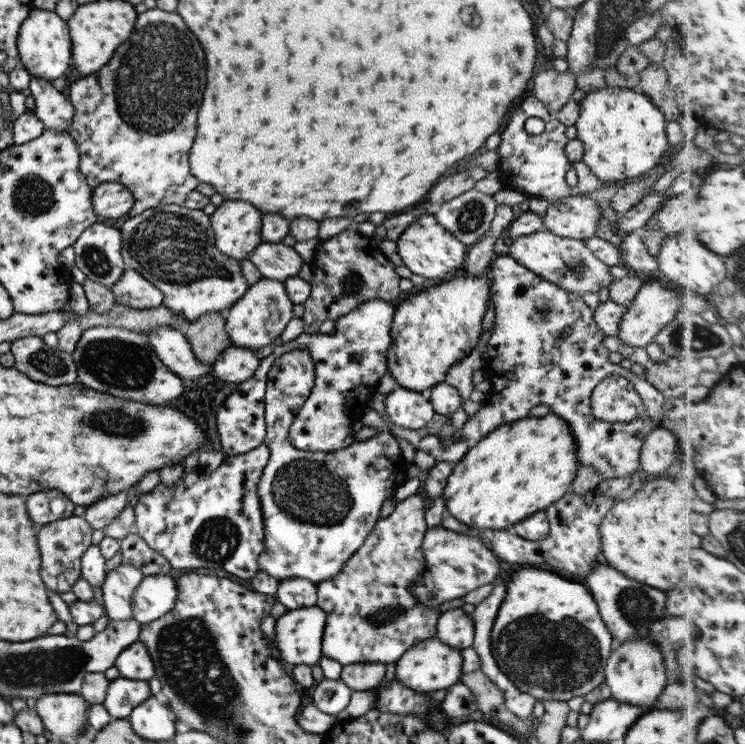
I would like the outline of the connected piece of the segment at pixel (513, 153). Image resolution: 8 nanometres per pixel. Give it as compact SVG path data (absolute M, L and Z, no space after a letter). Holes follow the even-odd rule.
M531 93L525 94L508 114L500 131L502 141L497 147L500 153L498 172L503 188L521 191L528 196L544 196L548 201L570 196L572 189L566 183L566 172L572 170L573 163L568 161L564 153L569 141L564 134L566 128L539 98ZM532 116L544 120L545 130L541 134L532 135L524 129L524 122Z

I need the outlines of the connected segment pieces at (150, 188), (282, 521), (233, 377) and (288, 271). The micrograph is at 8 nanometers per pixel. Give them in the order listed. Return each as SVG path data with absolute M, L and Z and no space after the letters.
M156 7L154 9L147 9L142 13L137 13L136 24L130 35L130 40L127 40L126 44L120 45L118 51L122 52L122 56L112 56L112 60L102 70L81 77L69 86L68 98L71 100L75 110L69 135L76 141L79 150L80 172L86 177L92 192L93 188L96 188L103 182L119 182L123 184L135 198L134 206L128 212L128 216L130 217L137 216L150 208L156 208L166 204L176 204L184 208L191 208L192 210L202 210L211 200L209 196L202 195L202 193L196 191L196 186L200 182L196 177L191 176L189 167L190 146L192 146L192 142L196 138L196 130L194 130L196 128L196 114L198 114L202 92L204 92L204 86L206 86L206 60L204 60L202 46L198 44L196 36L186 28L186 24L182 22L182 17L178 13L167 12Z
M292 350L282 354L275 363L272 365L272 368L267 372L267 382L264 392L264 398L262 399L265 402L265 423L266 423L266 436L263 440L263 444L269 448L270 456L268 459L268 464L263 470L259 485L258 498L260 498L261 509L264 519L264 534L265 534L265 547L262 551L262 554L258 557L258 566L260 571L267 572L270 576L276 577L279 582L281 580L298 578L306 579L318 584L323 580L331 579L333 576L336 576L346 560L356 552L357 548L360 548L360 545L364 542L366 536L369 532L372 532L372 529L375 527L376 521L381 517L380 509L382 508L383 502L393 498L396 490L406 482L408 476L408 466L409 463L402 457L400 454L400 446L393 435L388 432L379 432L376 436L372 438L356 442L354 441L351 445L348 445L346 448L336 449L330 452L312 452L312 451L301 451L298 450L295 446L292 446L292 443L289 441L289 427L291 426L297 412L301 409L301 406L305 403L305 400L309 397L312 387L315 383L315 364L312 362L312 356L308 354L307 350Z
M231 345L218 356L212 374L224 382L241 383L252 378L259 360L254 351Z
M283 242L278 244L261 243L248 256L248 260L254 263L260 271L262 278L286 282L288 278L298 276L307 267L298 252Z

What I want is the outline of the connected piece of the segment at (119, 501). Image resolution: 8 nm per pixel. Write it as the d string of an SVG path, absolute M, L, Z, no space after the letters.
M118 492L116 496L107 496L102 500L86 507L83 515L84 520L90 524L94 530L100 530L107 527L125 508L128 500L131 499L133 493Z

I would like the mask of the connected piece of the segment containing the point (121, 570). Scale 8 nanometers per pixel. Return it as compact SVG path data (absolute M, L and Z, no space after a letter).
M120 564L101 584L105 614L109 620L130 620L133 618L132 595L145 574L134 564Z

